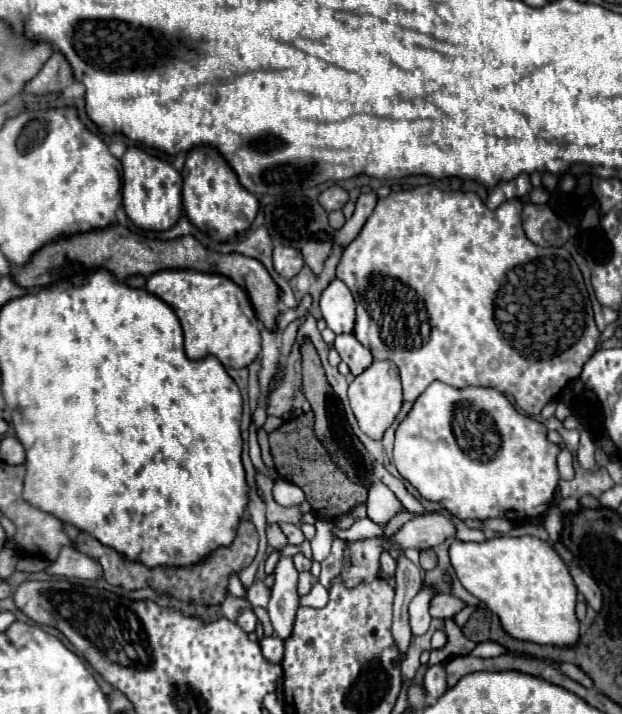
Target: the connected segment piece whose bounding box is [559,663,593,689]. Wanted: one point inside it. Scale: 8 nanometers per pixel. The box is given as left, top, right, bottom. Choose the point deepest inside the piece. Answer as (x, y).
(569, 669)

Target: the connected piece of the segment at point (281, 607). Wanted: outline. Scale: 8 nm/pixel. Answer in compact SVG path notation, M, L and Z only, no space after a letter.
M281 557L275 567L275 585L271 589L269 599L269 617L277 637L287 639L295 625L295 613L299 609L299 593L297 593L297 577L295 565L289 557Z

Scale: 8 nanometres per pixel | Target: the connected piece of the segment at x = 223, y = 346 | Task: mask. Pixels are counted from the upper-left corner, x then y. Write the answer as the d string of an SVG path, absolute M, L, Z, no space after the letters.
M167 269L147 279L147 291L173 307L185 335L185 353L189 359L215 355L225 367L247 367L261 351L261 333L255 309L247 293L229 277L219 273L201 273L193 269Z

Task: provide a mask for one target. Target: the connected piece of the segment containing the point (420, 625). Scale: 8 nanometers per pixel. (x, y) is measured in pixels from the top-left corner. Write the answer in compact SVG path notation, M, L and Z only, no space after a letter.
M425 583L423 589L413 597L409 605L409 617L411 617L411 629L413 635L423 635L429 629L431 615L429 615L429 603L437 595L437 587Z

